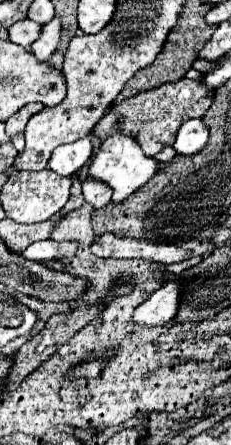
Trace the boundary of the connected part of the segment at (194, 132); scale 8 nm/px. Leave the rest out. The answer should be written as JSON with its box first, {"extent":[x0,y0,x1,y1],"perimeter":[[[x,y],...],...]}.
{"extent":[176,119,209,156],"perimeter":[[[190,119],[180,128],[176,138],[176,152],[182,156],[188,156],[192,152],[200,152],[200,148],[208,142],[209,130],[202,119]]]}

